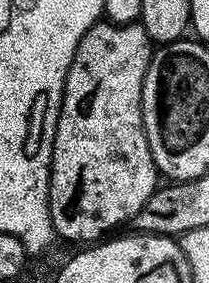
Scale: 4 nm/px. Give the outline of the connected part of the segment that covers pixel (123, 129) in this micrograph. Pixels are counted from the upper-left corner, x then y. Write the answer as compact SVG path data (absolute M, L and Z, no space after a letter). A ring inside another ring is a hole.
M99 22L86 31L72 58L50 155L50 217L55 233L78 244L74 246L101 241L110 234L105 232L120 227L125 220L133 221L159 187L160 173L142 125L142 87L151 55L152 41L141 23Z

